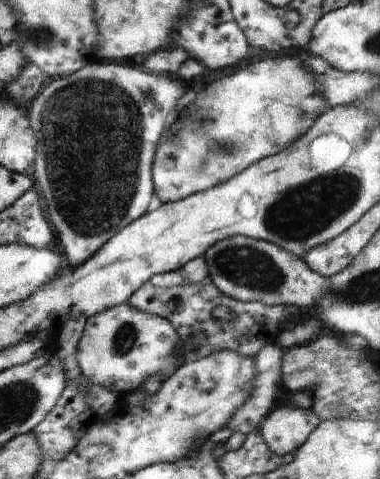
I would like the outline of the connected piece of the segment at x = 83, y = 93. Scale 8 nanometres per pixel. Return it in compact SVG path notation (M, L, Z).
M104 60L92 61L67 77L53 78L28 108L29 126L37 140L35 189L39 188L39 196L43 196L43 216L57 232L57 245L65 263L72 267L86 263L107 240L146 215L154 193L152 168L158 144L167 123L188 97L179 80Z

